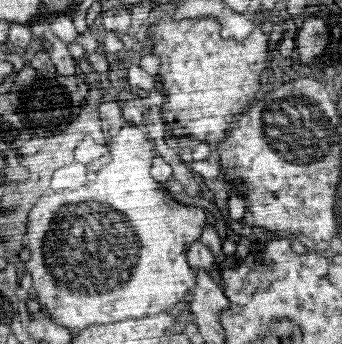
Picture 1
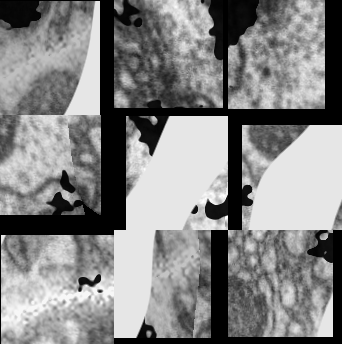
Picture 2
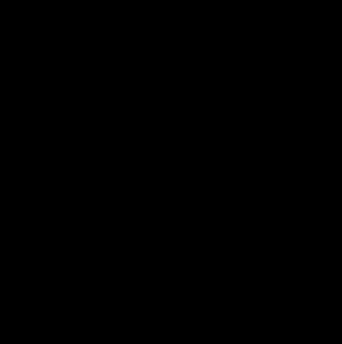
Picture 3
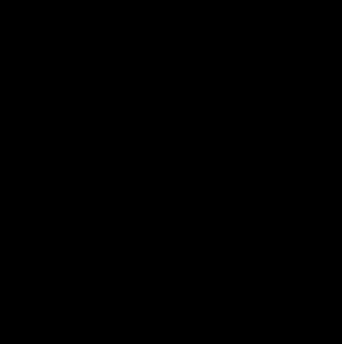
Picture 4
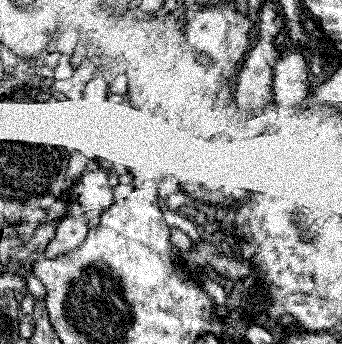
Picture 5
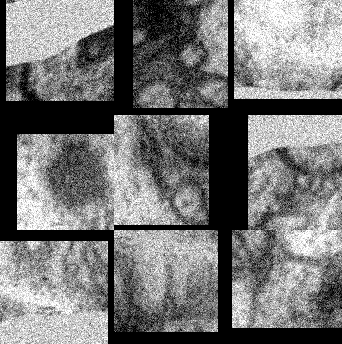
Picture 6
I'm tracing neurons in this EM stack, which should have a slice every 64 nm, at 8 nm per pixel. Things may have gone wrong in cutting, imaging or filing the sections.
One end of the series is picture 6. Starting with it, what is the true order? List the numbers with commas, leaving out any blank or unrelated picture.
6, 5, 2, 1

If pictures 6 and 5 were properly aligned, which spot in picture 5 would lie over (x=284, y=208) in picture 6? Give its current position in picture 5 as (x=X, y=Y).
(x=240, y=254)

